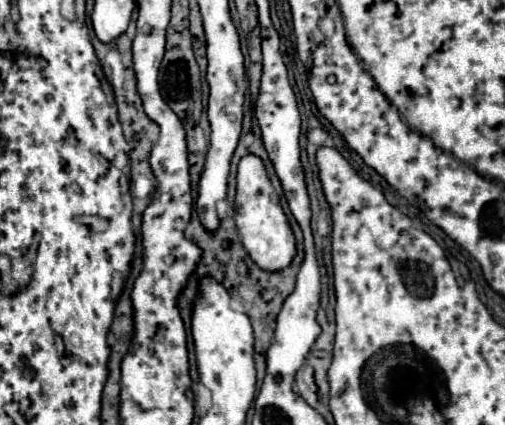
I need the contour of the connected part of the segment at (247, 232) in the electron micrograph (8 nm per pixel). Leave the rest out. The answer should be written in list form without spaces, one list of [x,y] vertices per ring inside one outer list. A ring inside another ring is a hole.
[[[244,155],[238,163],[238,187],[236,187],[236,227],[242,233],[242,245],[252,261],[264,271],[280,271],[290,265],[292,257],[296,255],[296,241],[294,233],[288,225],[288,219],[282,211],[280,197],[274,191],[264,163],[258,155]],[[276,195],[276,201],[274,201]]]

